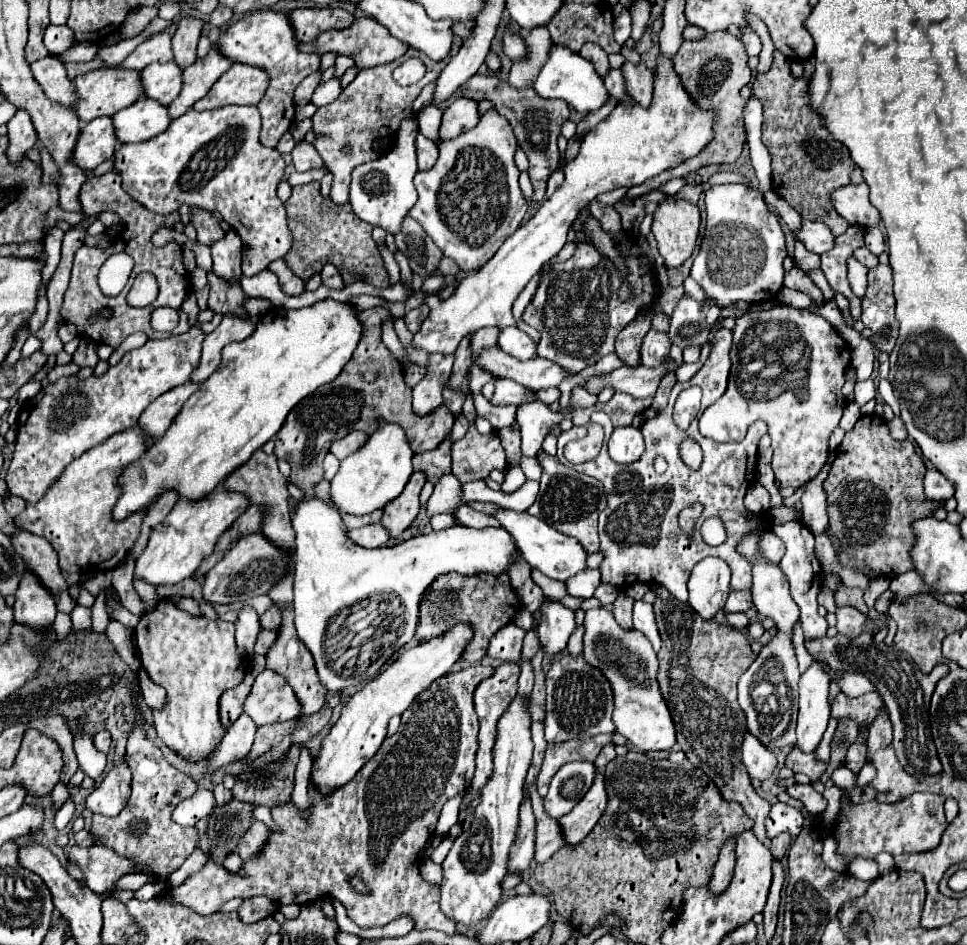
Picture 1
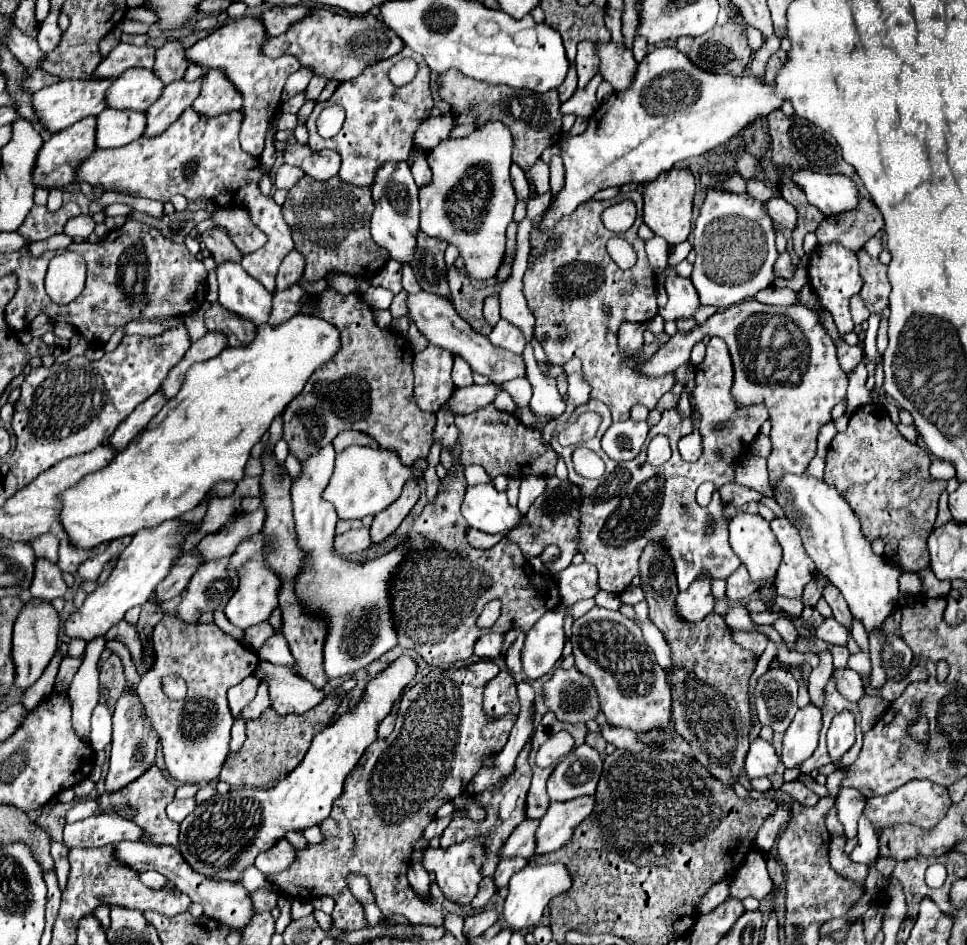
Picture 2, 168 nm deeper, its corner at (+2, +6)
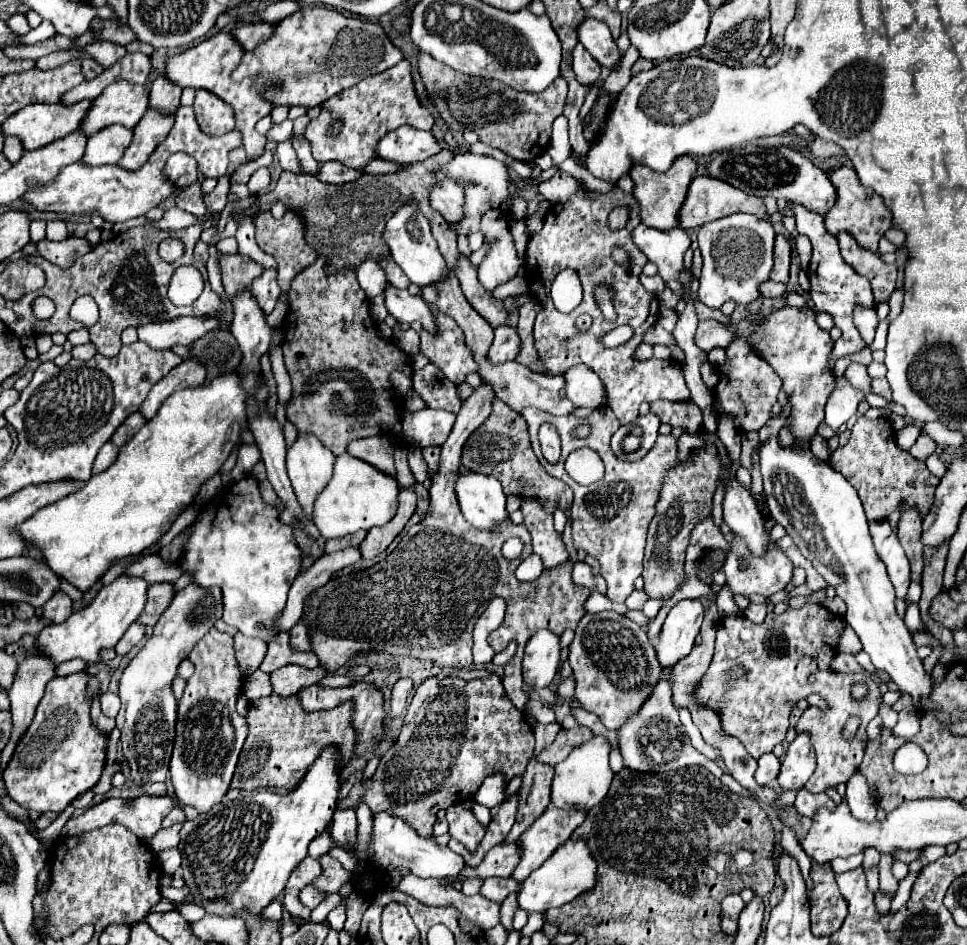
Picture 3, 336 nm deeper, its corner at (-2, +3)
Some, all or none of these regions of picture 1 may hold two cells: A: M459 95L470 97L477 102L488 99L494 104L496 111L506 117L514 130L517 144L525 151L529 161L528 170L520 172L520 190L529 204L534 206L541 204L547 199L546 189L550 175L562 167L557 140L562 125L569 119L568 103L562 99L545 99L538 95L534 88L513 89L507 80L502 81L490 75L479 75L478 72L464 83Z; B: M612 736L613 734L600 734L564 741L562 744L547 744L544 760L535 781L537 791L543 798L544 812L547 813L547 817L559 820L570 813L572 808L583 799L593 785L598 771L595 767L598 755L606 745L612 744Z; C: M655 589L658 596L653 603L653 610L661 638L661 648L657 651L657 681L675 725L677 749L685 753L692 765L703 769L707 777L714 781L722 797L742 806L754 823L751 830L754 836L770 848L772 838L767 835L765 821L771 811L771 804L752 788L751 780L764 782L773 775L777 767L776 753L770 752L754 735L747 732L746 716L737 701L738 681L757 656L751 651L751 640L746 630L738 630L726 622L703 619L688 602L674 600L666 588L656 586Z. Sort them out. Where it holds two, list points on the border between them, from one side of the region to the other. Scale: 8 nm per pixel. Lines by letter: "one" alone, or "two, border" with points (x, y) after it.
A: two, border (527, 170), (533, 188), (532, 203)
B: two, border (594, 764), (587, 760), (566, 762), (550, 779), (548, 790), (543, 798)
C: two, border (746, 731), (738, 751), (741, 756), (741, 763), (751, 779)

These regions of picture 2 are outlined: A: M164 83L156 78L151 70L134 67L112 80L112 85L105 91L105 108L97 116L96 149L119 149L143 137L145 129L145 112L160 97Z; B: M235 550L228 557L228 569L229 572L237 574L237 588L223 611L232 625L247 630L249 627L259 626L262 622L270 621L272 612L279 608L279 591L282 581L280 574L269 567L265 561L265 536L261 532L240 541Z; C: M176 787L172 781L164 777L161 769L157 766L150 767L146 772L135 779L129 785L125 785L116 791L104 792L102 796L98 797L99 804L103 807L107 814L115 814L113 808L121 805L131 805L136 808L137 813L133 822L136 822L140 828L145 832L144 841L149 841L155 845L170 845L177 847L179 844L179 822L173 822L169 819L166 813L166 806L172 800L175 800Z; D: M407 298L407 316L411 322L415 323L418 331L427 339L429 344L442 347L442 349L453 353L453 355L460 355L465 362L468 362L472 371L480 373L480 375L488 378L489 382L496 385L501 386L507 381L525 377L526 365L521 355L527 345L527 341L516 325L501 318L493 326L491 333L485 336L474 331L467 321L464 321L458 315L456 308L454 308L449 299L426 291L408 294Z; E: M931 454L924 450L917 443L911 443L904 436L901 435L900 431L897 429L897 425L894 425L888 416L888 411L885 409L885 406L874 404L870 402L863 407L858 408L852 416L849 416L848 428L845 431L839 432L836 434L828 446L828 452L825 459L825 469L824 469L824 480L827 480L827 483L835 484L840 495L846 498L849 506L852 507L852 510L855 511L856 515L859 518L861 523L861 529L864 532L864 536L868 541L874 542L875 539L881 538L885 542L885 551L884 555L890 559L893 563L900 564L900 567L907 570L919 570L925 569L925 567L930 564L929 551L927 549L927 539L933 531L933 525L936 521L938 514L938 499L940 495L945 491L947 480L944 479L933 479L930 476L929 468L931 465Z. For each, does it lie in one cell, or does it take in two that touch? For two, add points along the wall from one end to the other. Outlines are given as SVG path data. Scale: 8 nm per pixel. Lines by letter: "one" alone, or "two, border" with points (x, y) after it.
A: two, border (105, 108), (136, 110), (144, 114)
B: one
C: one
D: two, border (487, 336), (487, 339), (494, 346), (509, 350), (520, 356)
E: one

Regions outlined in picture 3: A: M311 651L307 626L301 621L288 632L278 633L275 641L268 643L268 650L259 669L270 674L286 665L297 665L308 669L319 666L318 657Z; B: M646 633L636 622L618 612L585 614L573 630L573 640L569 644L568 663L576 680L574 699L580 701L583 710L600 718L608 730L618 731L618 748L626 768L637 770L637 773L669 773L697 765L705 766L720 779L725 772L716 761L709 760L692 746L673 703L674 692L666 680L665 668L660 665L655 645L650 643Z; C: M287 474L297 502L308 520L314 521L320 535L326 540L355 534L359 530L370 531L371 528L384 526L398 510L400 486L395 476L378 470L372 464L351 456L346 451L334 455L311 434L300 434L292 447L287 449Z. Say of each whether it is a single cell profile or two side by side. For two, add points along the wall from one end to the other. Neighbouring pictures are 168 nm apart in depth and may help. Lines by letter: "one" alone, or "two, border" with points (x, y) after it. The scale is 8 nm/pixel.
A: two, border (288, 632), (289, 643), (295, 649), (309, 652)
B: two, border (664, 674), (660, 677), (646, 701), (618, 731)
C: two, border (337, 455), (333, 464), (332, 475), (312, 506), (313, 520)

